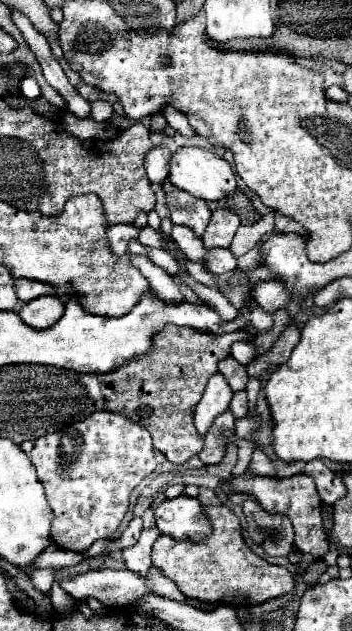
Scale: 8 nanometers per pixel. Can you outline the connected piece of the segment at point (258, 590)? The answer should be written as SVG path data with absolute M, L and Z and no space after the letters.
M205 507L205 513L211 517L213 523L213 533L209 541L171 541L171 537L159 535L153 545L153 565L159 567L169 579L173 579L179 591L183 591L191 599L243 607L259 605L267 599L281 597L293 591L295 579L285 567L267 563L245 545L239 519L229 507Z

